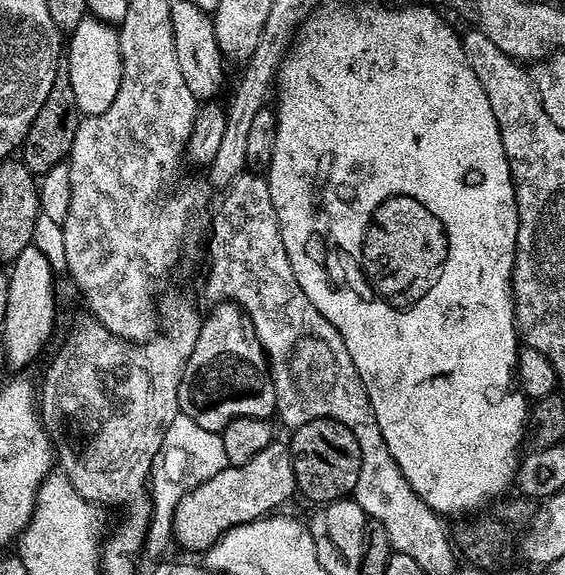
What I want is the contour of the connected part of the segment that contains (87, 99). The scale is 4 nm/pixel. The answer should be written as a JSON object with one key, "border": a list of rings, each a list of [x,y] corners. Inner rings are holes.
{"border":[[[85,16],[69,33],[68,67],[69,83],[75,88],[90,86],[76,96],[79,111],[97,112],[112,104],[114,95],[111,88],[117,88],[122,79],[122,57],[120,56],[119,36],[115,27],[98,18]],[[106,86],[110,86],[109,88]]]}

